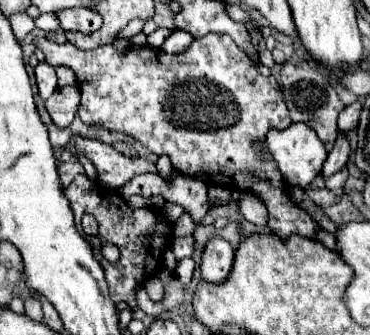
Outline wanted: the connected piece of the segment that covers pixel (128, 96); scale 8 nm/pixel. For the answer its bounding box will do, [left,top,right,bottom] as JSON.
[36,34,322,240]

